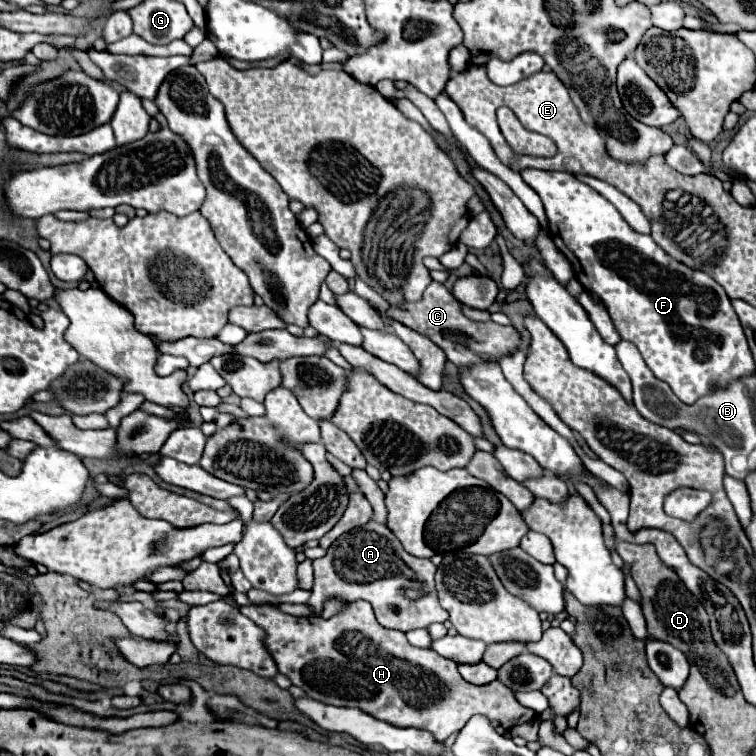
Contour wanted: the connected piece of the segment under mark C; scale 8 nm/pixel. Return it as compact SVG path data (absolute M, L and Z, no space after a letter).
M437 281L429 283L429 287L423 293L423 299L417 303L389 305L383 319L395 319L407 325L409 329L415 329L417 333L429 337L435 345L443 349L447 359L455 365L473 365L477 361L497 361L499 355L511 355L521 345L521 337L511 325L503 327L493 321L477 323L467 319L461 313L461 303L445 289L445 285Z

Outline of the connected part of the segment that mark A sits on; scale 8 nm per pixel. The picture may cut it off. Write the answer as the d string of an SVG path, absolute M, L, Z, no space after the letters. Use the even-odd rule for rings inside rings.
M373 519L335 539L327 549L327 555L313 561L313 569L315 585L307 601L313 615L323 613L323 603L327 599L341 599L347 603L365 599L373 605L375 617L385 629L407 633L411 629L447 621L447 611L437 601L433 581L437 567L431 559L409 555L387 525Z

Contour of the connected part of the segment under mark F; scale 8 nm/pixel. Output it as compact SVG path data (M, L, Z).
M523 169L521 177L541 197L549 219L549 235L557 249L569 259L577 281L581 281L587 291L597 295L607 305L619 335L639 349L653 375L665 381L683 403L693 405L699 397L709 395L713 389L725 387L743 375L755 373L753 355L739 317L733 311L725 289L717 281L703 271L689 269L687 265L669 257L651 239L651 235L633 231L603 195L577 181L571 173Z

